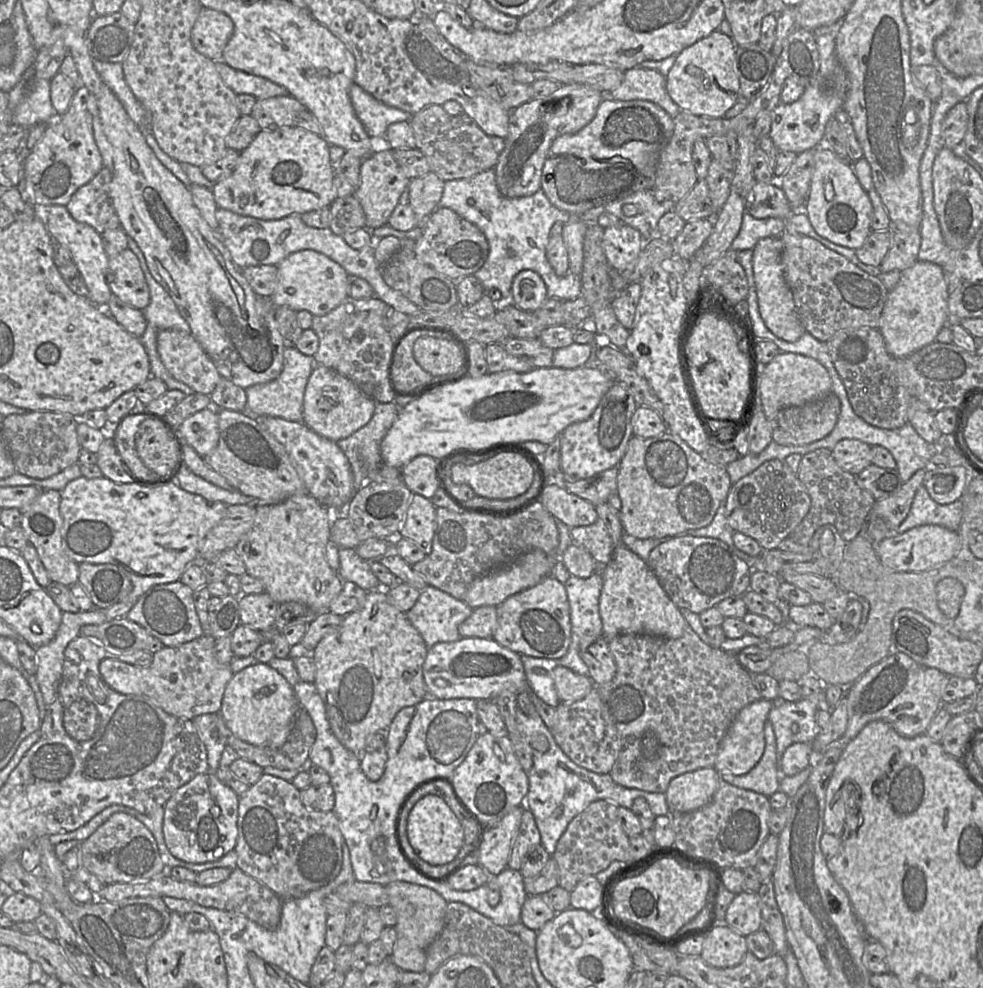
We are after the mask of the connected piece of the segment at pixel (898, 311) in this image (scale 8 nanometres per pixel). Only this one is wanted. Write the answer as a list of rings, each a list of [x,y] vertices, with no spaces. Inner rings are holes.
[[[917,260],[902,271],[899,282],[888,292],[879,320],[888,353],[903,358],[935,342],[941,329],[949,324],[948,297],[946,273],[938,264]]]

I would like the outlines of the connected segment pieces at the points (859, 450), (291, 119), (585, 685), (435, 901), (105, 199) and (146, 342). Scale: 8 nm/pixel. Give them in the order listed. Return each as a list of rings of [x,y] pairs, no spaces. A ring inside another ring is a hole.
[[[857,439],[840,440],[832,455],[839,467],[855,476],[872,463],[871,446]]]
[[[288,95],[257,99],[252,117],[262,129],[294,126],[297,115],[305,109],[295,97]]]
[[[556,667],[553,679],[560,703],[573,703],[582,700],[595,686],[588,677],[575,673],[566,667]]]
[[[394,881],[384,886],[389,904],[397,914],[396,942],[390,958],[402,971],[425,971],[427,949],[444,926],[448,902],[426,886],[405,881]]]
[[[103,167],[87,184],[81,186],[65,205],[74,220],[94,228],[100,235],[120,227],[110,198],[112,173]]]
[[[128,237],[128,243],[127,248],[130,249],[138,258],[140,262],[141,269],[143,271],[145,280],[147,282],[147,285],[149,287],[150,292],[150,302],[149,304],[142,310],[142,313],[144,314],[146,320],[147,320],[147,327],[144,334],[139,337],[141,343],[145,347],[145,350],[149,356],[150,360],[150,369],[151,369],[151,375],[161,379],[165,384],[167,385],[168,389],[170,390],[179,390],[183,392],[186,396],[189,394],[195,393],[189,386],[186,384],[174,379],[166,370],[163,363],[161,362],[160,356],[157,351],[157,334],[161,330],[176,330],[183,332],[185,334],[190,334],[191,329],[189,324],[186,322],[186,320],[181,316],[179,313],[174,301],[170,297],[170,295],[166,292],[166,290],[154,279],[154,277],[151,275],[145,257],[138,247],[137,243],[130,237]]]

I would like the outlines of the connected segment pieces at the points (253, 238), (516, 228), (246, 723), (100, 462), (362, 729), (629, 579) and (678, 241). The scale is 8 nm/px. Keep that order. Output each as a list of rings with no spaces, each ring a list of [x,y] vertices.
[[[218,207],[216,219],[219,223],[219,235],[229,250],[232,260],[240,269],[248,266],[278,265],[291,253],[312,249],[325,254],[340,264],[349,275],[356,275],[365,279],[373,287],[375,296],[387,305],[391,305],[408,315],[418,313],[421,310],[400,291],[391,288],[384,281],[381,266],[375,258],[375,244],[354,249],[342,236],[335,234],[329,227],[314,228],[306,225],[300,214],[291,214],[275,220],[263,220]]]
[[[491,168],[472,177],[445,181],[439,207],[452,209],[484,233],[489,243],[488,257],[473,275],[485,289],[494,287],[501,291],[502,298],[495,302],[497,307],[515,305],[511,287],[514,277],[522,270],[533,270],[541,276],[548,298],[569,301],[581,295],[580,276],[571,272],[558,276],[546,256],[553,225],[557,222],[566,224],[572,215],[555,207],[541,188],[531,196],[507,198],[500,193],[495,168]]]
[[[257,663],[233,675],[225,688],[219,714],[231,732],[242,741],[278,748],[288,738],[300,708],[288,681],[268,663]]]
[[[109,433],[97,453],[97,466],[101,469],[104,477],[116,483],[131,484],[136,481],[125,467],[114,440]]]
[[[383,587],[368,591],[364,606],[345,615],[342,624],[318,643],[312,652],[316,667],[313,683],[325,704],[331,730],[345,748],[360,758],[366,752],[368,737],[379,731],[388,731],[401,709],[428,697],[423,678],[427,652],[428,647],[420,633],[406,614],[389,602]]]
[[[607,503],[595,507],[598,519],[602,520],[612,539],[611,560],[601,569],[603,586],[599,610],[603,624],[603,636],[610,641],[616,636],[649,635],[678,639],[689,625],[681,610],[671,601],[647,562],[629,550],[623,542],[625,534],[619,512]]]
[[[716,216],[686,222],[682,232],[673,240],[674,256],[689,261],[702,247],[713,230]]]

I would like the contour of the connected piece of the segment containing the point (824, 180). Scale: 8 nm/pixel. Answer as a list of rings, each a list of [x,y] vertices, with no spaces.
[[[825,144],[816,148],[810,193],[803,211],[817,234],[841,246],[858,249],[870,232],[873,206],[860,184],[852,164],[841,160]]]

